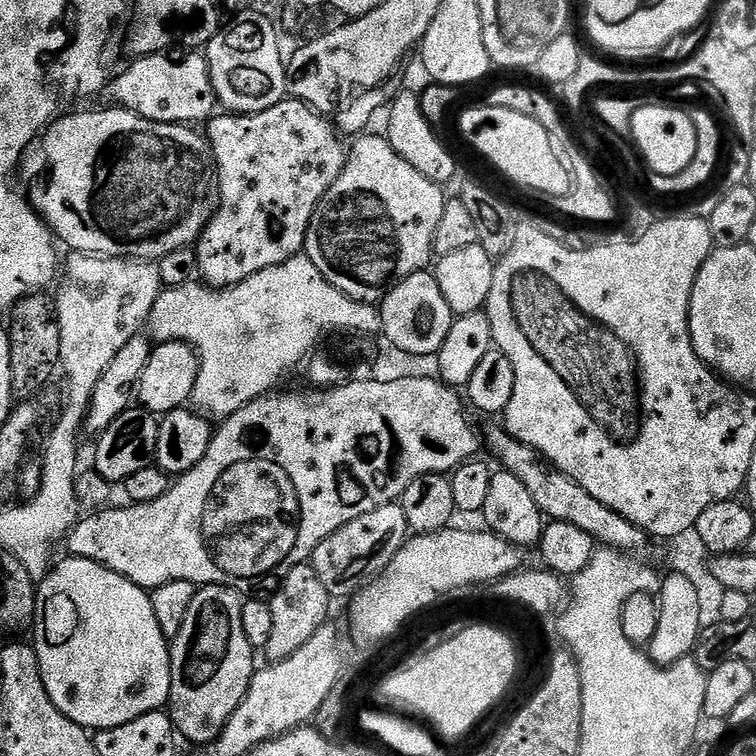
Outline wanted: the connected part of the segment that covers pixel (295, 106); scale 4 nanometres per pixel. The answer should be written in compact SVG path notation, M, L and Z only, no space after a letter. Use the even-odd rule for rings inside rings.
M285 98L278 102L277 105L270 106L269 109L262 110L260 113L250 113L248 115L213 115L207 121L206 127L208 127L206 139L212 148L214 176L218 181L218 188L220 184L220 196L218 195L218 207L216 211L212 213L208 224L204 228L204 232L201 234L199 240L196 241L194 247L196 257L198 258L199 279L207 284L209 288L227 290L236 284L246 282L246 278L258 274L258 270L266 270L270 266L278 266L282 262L286 262L290 258L294 258L304 252L306 234L308 233L310 222L314 218L314 210L318 206L320 199L326 194L326 190L330 190L330 186L334 186L338 174L343 170L344 164L348 160L348 153L346 151L346 144L343 144L345 141L338 135L333 121L327 115L315 112L311 106L303 104L301 100L293 100L291 98Z

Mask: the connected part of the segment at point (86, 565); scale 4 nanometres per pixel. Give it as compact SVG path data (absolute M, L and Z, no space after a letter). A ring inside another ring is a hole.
M73 555L67 559L61 564L59 561L36 589L34 647L50 702L66 718L89 730L126 726L142 714L161 711L170 698L172 653L170 641L162 634L158 618L154 618L151 595L98 562Z

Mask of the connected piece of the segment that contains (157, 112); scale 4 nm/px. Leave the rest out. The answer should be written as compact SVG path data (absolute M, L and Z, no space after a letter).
M192 50L187 54L189 56L181 60L175 60L172 54L162 52L133 59L132 65L113 84L111 81L111 103L159 124L196 126L199 120L207 121L218 108L215 90L212 89L211 72L199 51Z

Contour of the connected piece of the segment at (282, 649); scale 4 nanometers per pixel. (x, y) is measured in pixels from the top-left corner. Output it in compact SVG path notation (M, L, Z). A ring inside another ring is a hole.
M305 562L294 566L279 583L280 589L270 596L274 627L270 634L270 642L266 642L262 650L263 655L268 655L267 659L272 662L298 654L298 650L302 650L302 646L306 646L306 642L310 642L310 638L314 638L320 627L330 620L328 616L330 597L326 586L322 586L322 582L318 579L318 574L314 574L311 563Z

